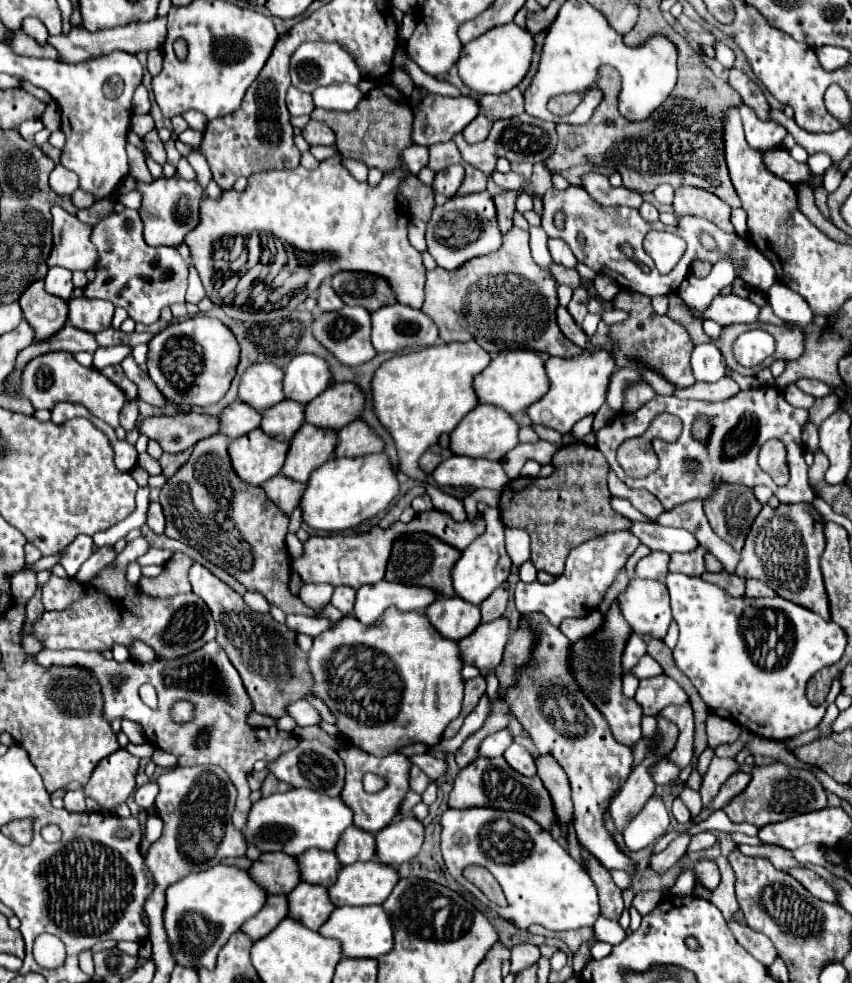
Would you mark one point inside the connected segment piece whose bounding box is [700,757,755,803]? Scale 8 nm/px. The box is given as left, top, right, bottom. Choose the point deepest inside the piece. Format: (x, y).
(720, 769)

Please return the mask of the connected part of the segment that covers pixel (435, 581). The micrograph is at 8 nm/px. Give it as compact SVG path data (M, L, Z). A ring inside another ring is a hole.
M406 533L402 535L400 541L392 545L386 579L406 583L406 585L426 585L426 587L436 589L444 597L452 597L454 587L452 587L450 571L454 563L458 561L458 557L460 557L460 551L446 545L444 541L438 541L438 537L430 537L428 533L410 533L410 535Z

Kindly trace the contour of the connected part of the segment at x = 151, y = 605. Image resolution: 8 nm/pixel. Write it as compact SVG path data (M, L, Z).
M138 537L134 541L130 541L124 551L116 557L112 567L102 569L98 575L94 575L88 583L84 583L84 593L82 597L72 603L70 607L62 609L62 611L44 611L42 617L36 623L36 635L38 639L44 643L46 649L82 649L82 651L108 651L112 649L114 643L120 643L124 647L130 647L134 641L142 641L148 647L154 649L156 657L162 659L174 659L174 657L182 657L186 653L192 653L200 647L204 647L208 641L216 639L216 625L214 619L210 615L208 605L194 593L182 593L182 595L174 595L174 597L166 597L166 599L158 599L158 597L150 597L146 593L140 591L138 585L132 585L126 581L126 567L130 561L134 561L136 557L144 555L148 551L148 543L144 537Z

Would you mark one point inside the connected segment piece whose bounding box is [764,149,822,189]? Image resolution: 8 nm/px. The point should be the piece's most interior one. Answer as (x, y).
(780, 162)

